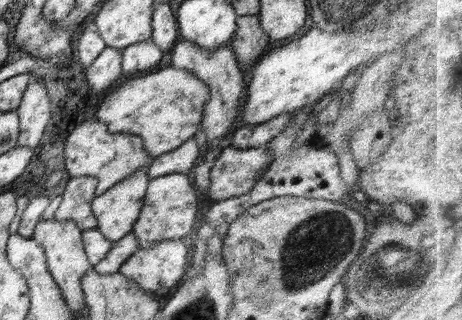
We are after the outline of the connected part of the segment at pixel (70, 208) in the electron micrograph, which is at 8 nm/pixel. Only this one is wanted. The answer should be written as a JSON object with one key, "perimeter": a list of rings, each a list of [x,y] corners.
{"perimeter":[[[89,176],[70,178],[61,190],[61,203],[54,219],[57,222],[72,221],[82,230],[95,229],[97,218],[92,212],[92,201],[96,198],[98,179]]]}

